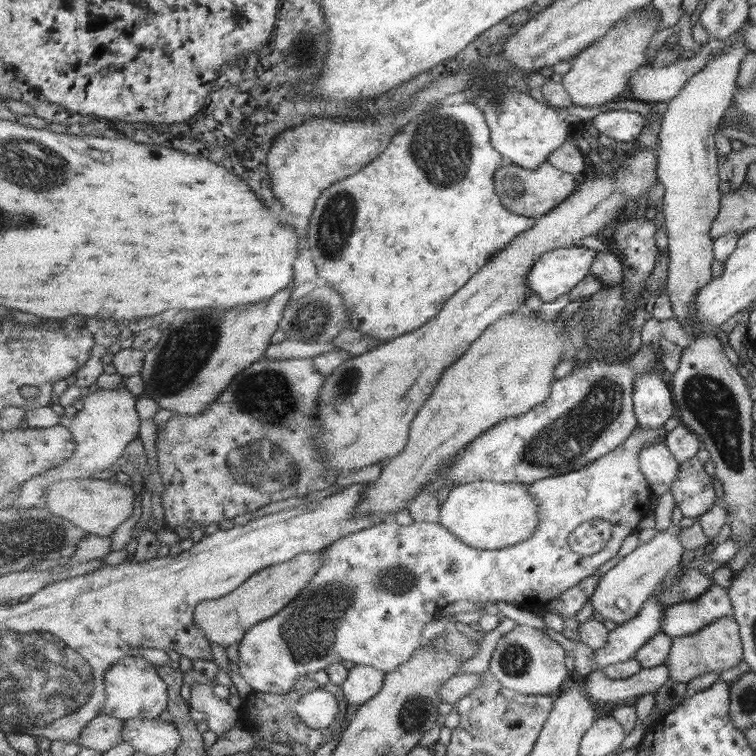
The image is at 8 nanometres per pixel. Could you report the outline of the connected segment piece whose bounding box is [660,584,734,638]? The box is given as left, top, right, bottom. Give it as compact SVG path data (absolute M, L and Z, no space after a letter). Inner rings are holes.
M712 584L708 592L692 601L667 606L660 631L674 638L691 635L718 618L733 616L732 601L727 590Z

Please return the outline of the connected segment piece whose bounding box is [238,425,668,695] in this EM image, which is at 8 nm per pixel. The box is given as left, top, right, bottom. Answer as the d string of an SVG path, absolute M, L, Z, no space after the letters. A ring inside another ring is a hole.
M638 425L632 432L632 435L625 440L625 443L623 443L620 448L616 448L616 450L610 452L608 455L598 458L593 464L590 464L590 467L585 467L584 469L576 470L576 472L542 479L538 482L529 484L528 488L530 488L530 492L532 492L532 496L534 496L534 500L538 502L538 508L540 508L539 516L541 517L541 524L539 525L537 534L534 535L534 537L522 543L512 545L511 547L498 550L480 550L472 548L472 546L468 546L466 542L462 542L462 540L452 534L452 532L449 532L441 523L432 522L416 522L413 526L404 526L395 521L387 520L385 523L374 526L373 528L368 528L367 530L362 530L361 532L342 537L324 552L324 556L322 556L324 557L324 566L316 572L316 578L310 582L309 586L306 586L306 588L302 590L302 594L300 594L293 603L288 604L288 607L284 608L280 614L254 625L254 627L246 633L244 640L242 640L239 646L239 673L255 691L279 695L285 695L290 691L293 691L296 687L303 684L306 677L311 676L315 672L327 671L332 664L342 663L344 661L353 661L356 664L374 666L379 670L384 670L387 673L390 673L396 671L404 664L410 663L410 660L417 654L418 650L427 643L424 638L424 630L426 630L426 626L432 624L432 622L436 620L436 614L438 614L438 611L446 608L448 604L458 602L459 599L468 599L472 600L472 602L483 601L487 603L496 603L497 601L502 600L529 609L530 611L534 611L540 606L547 606L550 604L550 601L560 597L561 594L564 594L564 592L570 590L570 588L578 586L583 580L592 576L594 571L598 570L598 568L600 568L605 562L608 562L610 558L614 558L614 556L618 554L618 550L622 548L624 538L626 538L626 536L638 526L638 522L642 520L642 516L646 516L646 514L650 512L650 490L648 490L646 480L644 480L644 473L640 474L640 453L646 444L653 444L654 442L663 443L667 434L668 433L664 427L659 430L647 430ZM594 518L602 518L607 522L611 522L611 524L615 525L615 530L612 538L600 552L594 554L592 557L583 557L581 554L578 554L572 546L570 546L570 537L572 536L572 532L575 532L582 524L589 522Z

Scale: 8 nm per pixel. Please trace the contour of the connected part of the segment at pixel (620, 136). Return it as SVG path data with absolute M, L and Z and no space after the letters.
M611 110L598 114L591 121L600 134L616 141L637 142L638 135L645 126L645 116L638 112Z

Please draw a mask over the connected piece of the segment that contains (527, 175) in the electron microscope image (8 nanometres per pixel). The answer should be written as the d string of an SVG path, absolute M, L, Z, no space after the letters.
M549 160L536 170L508 162L498 170L496 178L498 193L506 207L518 214L534 217L537 220L546 216L550 211L554 211L554 208L574 195L581 181L581 177L556 168Z

